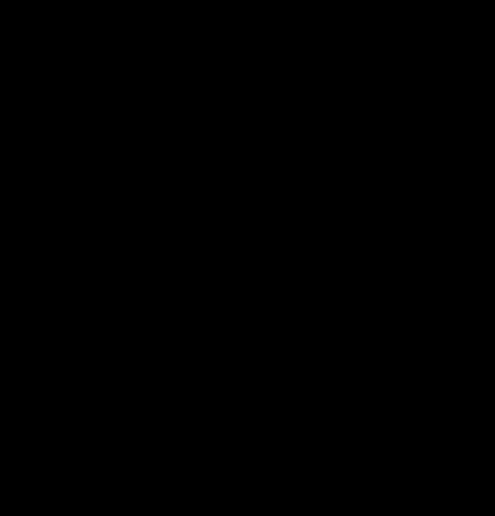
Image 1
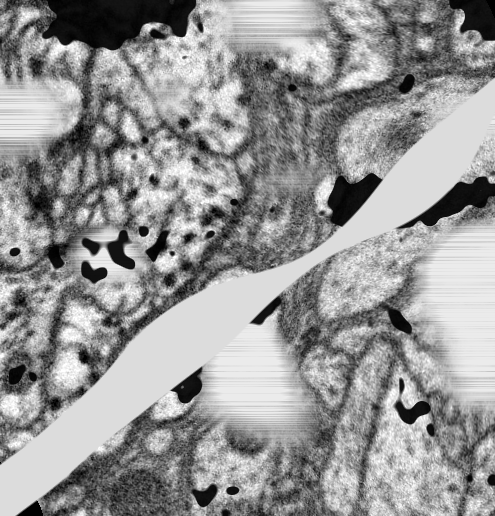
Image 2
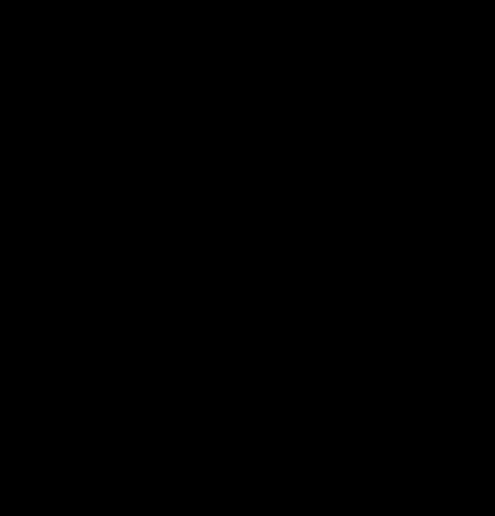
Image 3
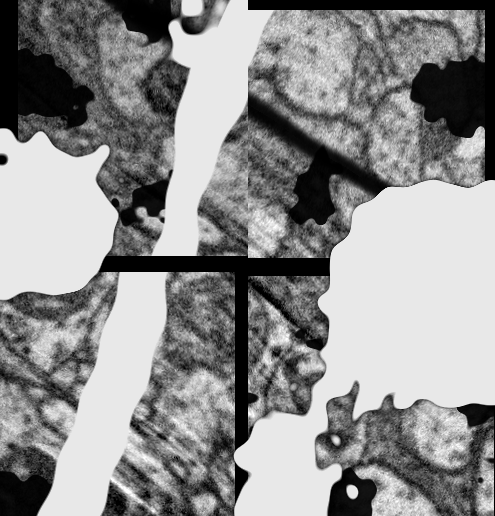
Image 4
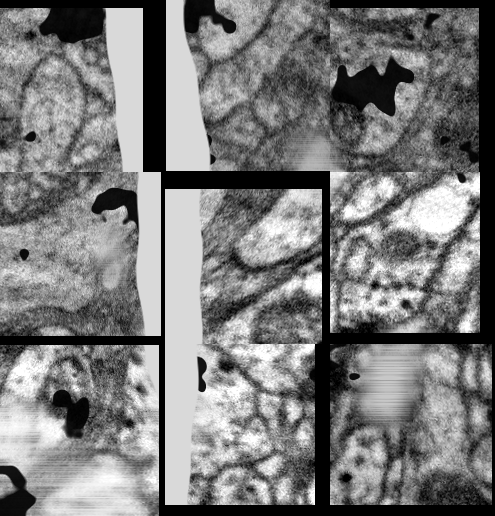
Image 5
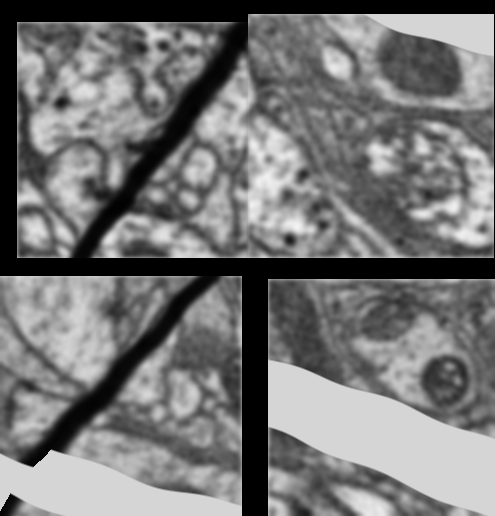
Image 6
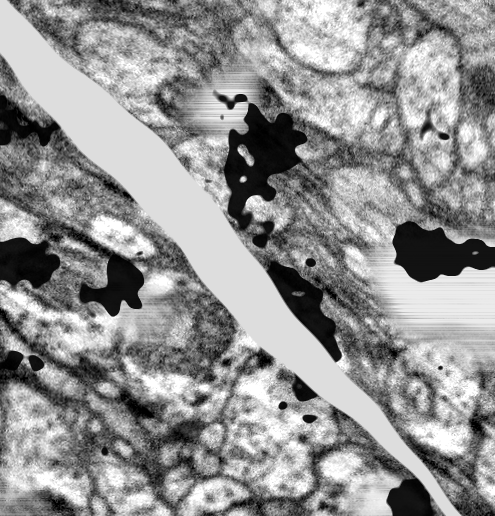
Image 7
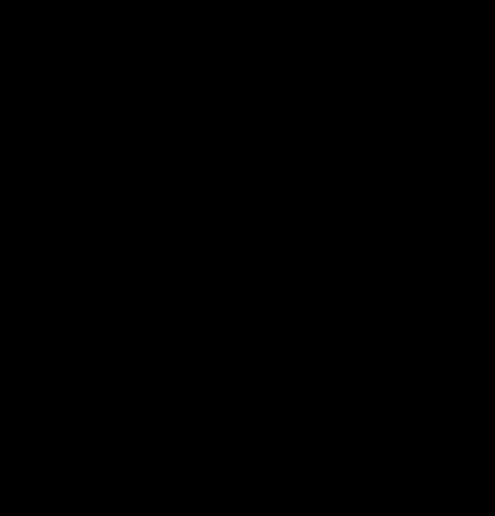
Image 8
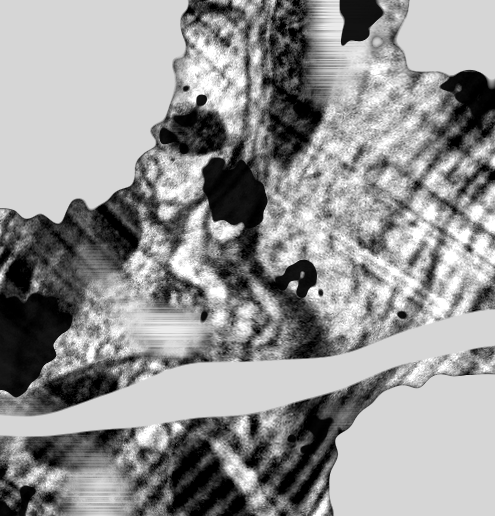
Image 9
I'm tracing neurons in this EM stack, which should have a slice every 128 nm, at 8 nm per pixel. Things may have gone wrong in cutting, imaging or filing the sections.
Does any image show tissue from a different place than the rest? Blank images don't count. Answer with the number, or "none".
9

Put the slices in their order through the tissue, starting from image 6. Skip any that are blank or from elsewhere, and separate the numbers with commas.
6, 2, 5, 7, 4

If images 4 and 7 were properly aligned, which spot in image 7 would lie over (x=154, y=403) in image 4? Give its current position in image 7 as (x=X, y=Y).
(x=111, y=406)

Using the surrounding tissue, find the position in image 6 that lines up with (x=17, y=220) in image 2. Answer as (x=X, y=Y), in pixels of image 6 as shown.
(x=75, y=204)

